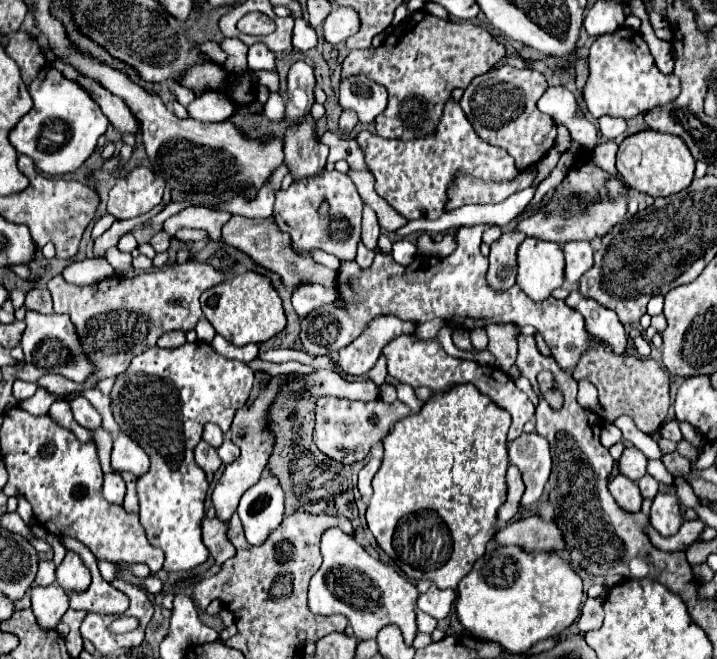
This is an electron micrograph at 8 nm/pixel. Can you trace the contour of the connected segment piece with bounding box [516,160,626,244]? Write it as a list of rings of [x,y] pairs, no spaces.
[[[582,160],[574,168],[570,168],[568,176],[554,190],[552,198],[540,208],[536,214],[522,218],[516,230],[540,238],[566,244],[570,240],[592,240],[596,236],[604,236],[612,226],[620,224],[626,218],[626,198],[620,194],[618,198],[610,198],[606,190],[606,182],[610,178],[622,180],[620,174],[608,174],[602,168],[594,166],[592,160]]]

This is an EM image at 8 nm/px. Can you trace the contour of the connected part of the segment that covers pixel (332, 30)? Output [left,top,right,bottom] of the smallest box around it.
[324,6,360,44]

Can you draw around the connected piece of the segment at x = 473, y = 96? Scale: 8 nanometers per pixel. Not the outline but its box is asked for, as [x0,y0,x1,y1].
[460,64,556,170]

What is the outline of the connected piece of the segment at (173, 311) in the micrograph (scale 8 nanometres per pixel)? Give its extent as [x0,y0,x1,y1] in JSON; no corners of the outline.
[38,260,226,394]

